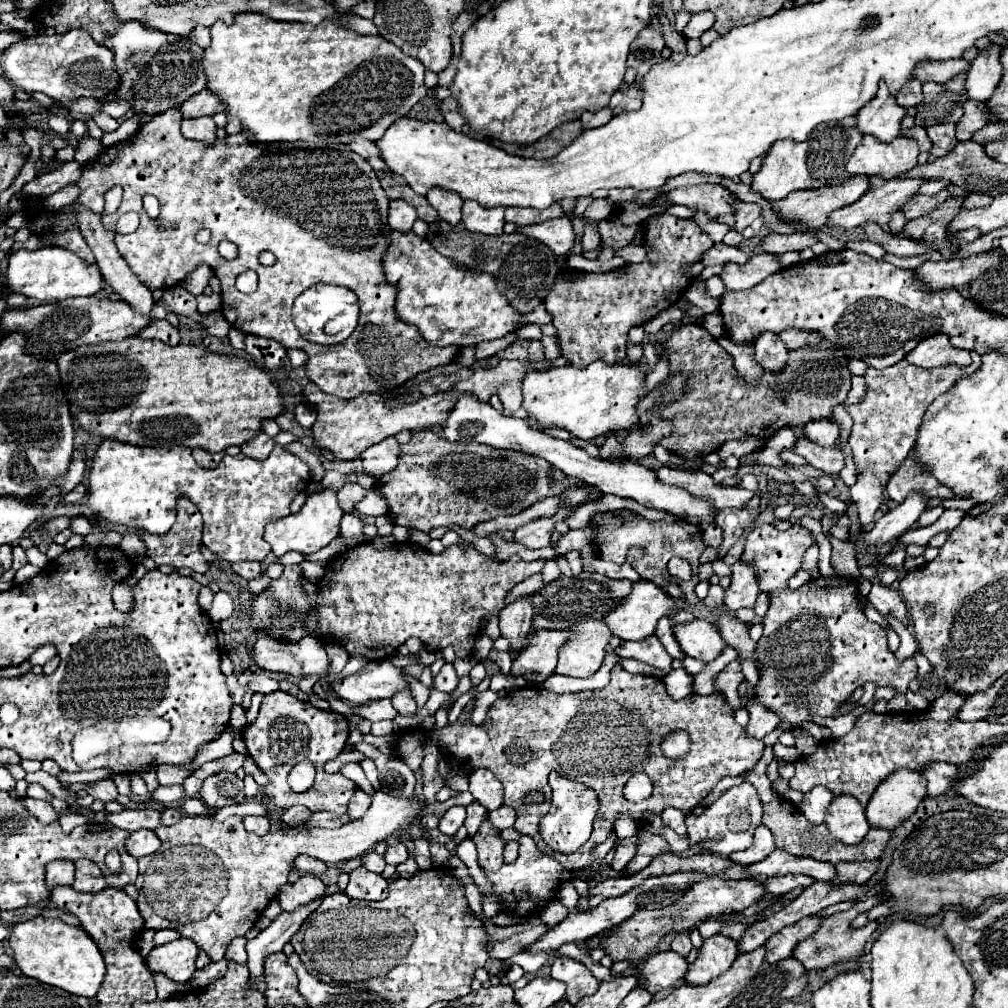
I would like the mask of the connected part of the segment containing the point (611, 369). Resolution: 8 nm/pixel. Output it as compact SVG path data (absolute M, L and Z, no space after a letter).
M593 361L589 367L553 367L549 371L541 373L529 373L523 381L523 409L529 409L529 417L535 417L543 427L559 427L567 429L579 439L593 439L593 437L603 437L613 431L627 431L635 425L639 425L639 415L637 415L637 405L639 401L649 393L645 387L645 371L641 369L639 363L615 363L609 365L605 361Z

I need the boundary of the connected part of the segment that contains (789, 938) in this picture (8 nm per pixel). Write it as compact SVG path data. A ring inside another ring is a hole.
M803 917L801 921L797 921L793 925L787 925L785 929L777 931L775 935L771 935L769 941L765 943L765 949L769 945L769 951L765 955L765 961L769 965L775 965L781 959L791 957L791 953L795 949L795 943L797 941L803 941L805 937L811 937L819 923L821 923L821 917Z

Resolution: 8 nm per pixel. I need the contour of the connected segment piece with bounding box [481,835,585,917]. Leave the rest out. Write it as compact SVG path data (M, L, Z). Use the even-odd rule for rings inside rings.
M523 835L517 859L513 863L503 863L499 871L485 871L485 877L493 885L491 891L481 893L485 917L495 917L499 913L513 913L517 917L527 917L527 915L539 915L539 911L543 911L553 899L557 899L557 891L563 881L579 877L585 879L585 873L579 869L565 869L551 855L539 851L531 837ZM565 873L569 873L569 877L565 877Z

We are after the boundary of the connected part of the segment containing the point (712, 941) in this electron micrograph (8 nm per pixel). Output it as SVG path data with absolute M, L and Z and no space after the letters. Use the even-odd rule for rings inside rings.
M713 935L703 941L697 959L689 965L685 981L689 985L705 985L731 967L737 957L737 941L723 935Z

